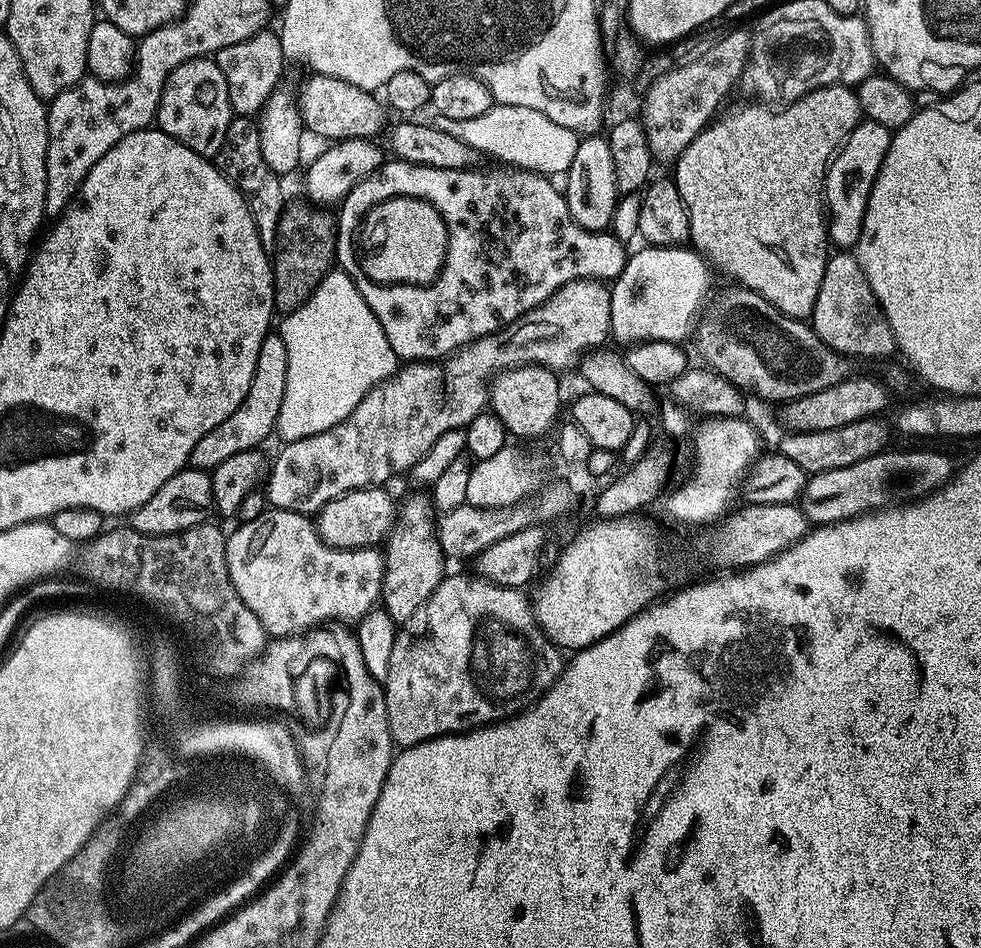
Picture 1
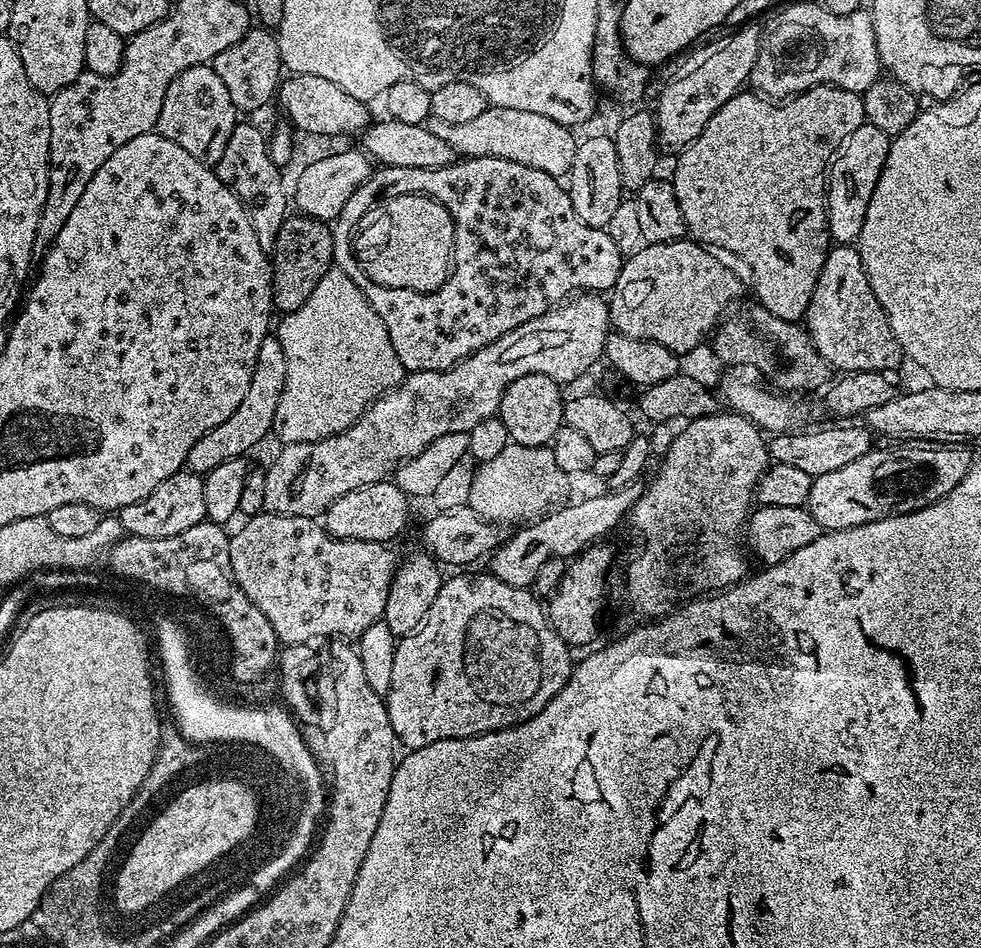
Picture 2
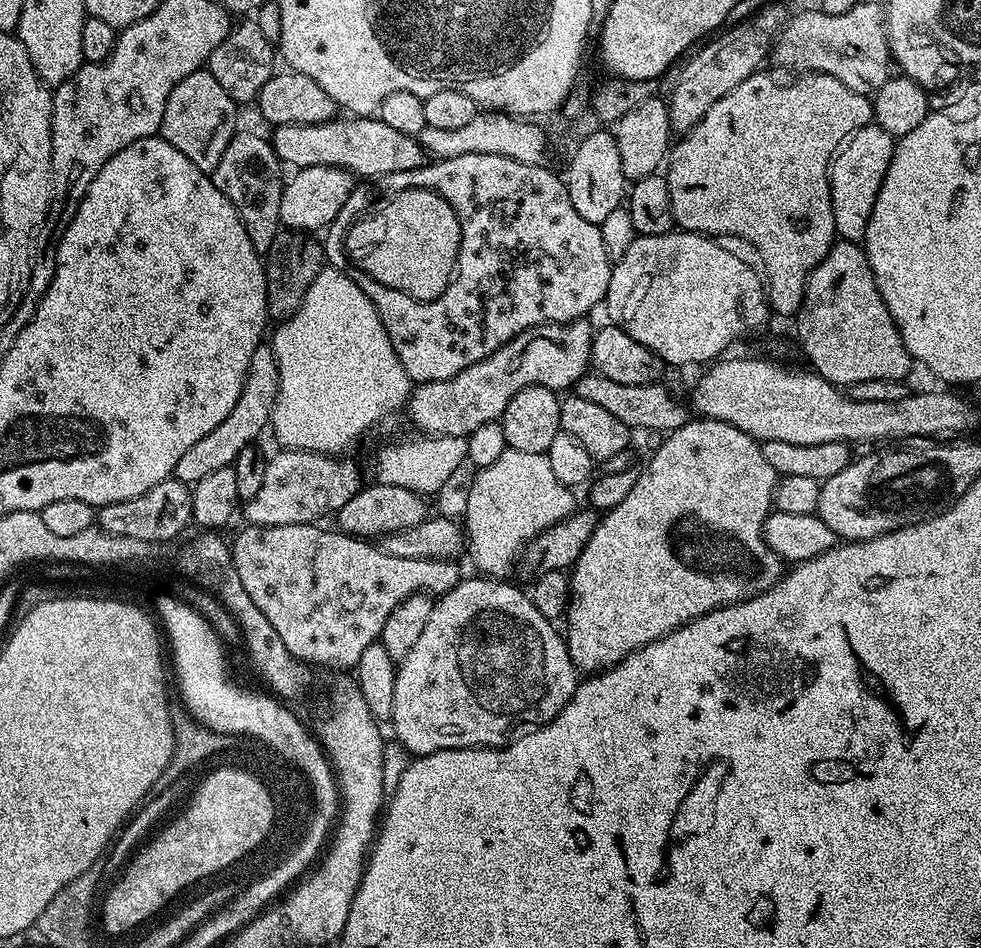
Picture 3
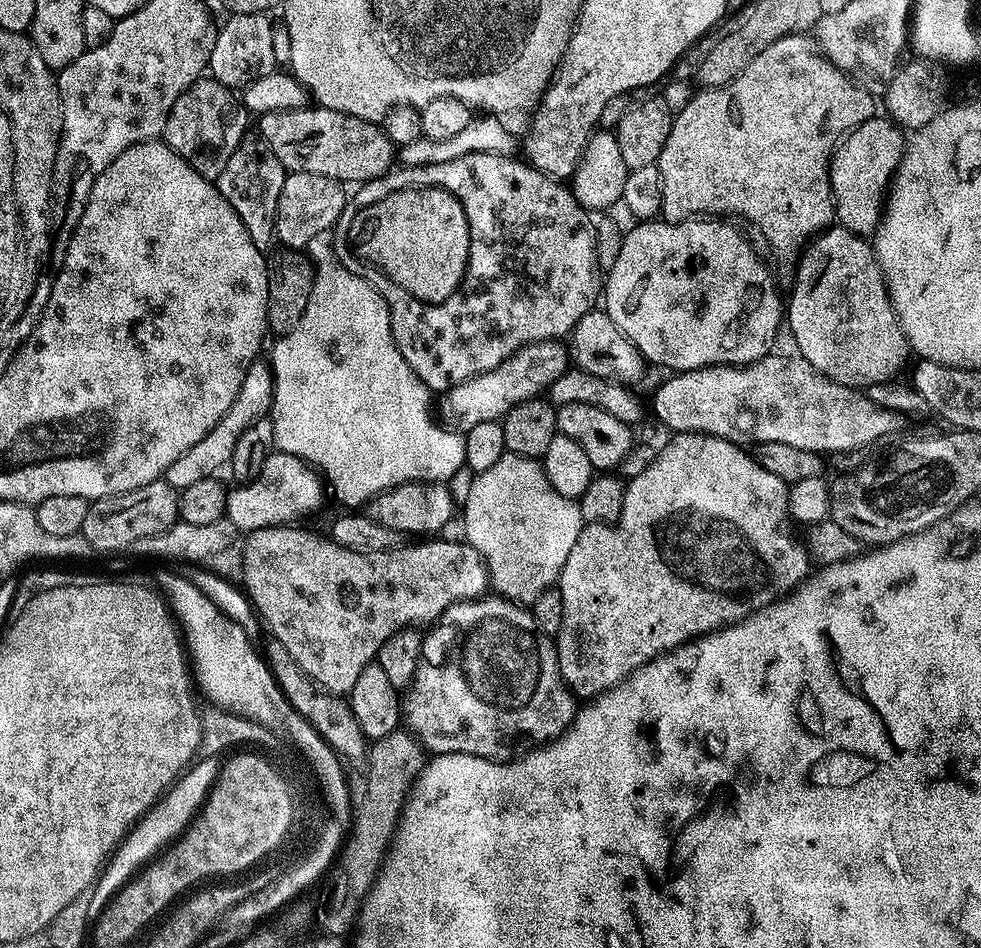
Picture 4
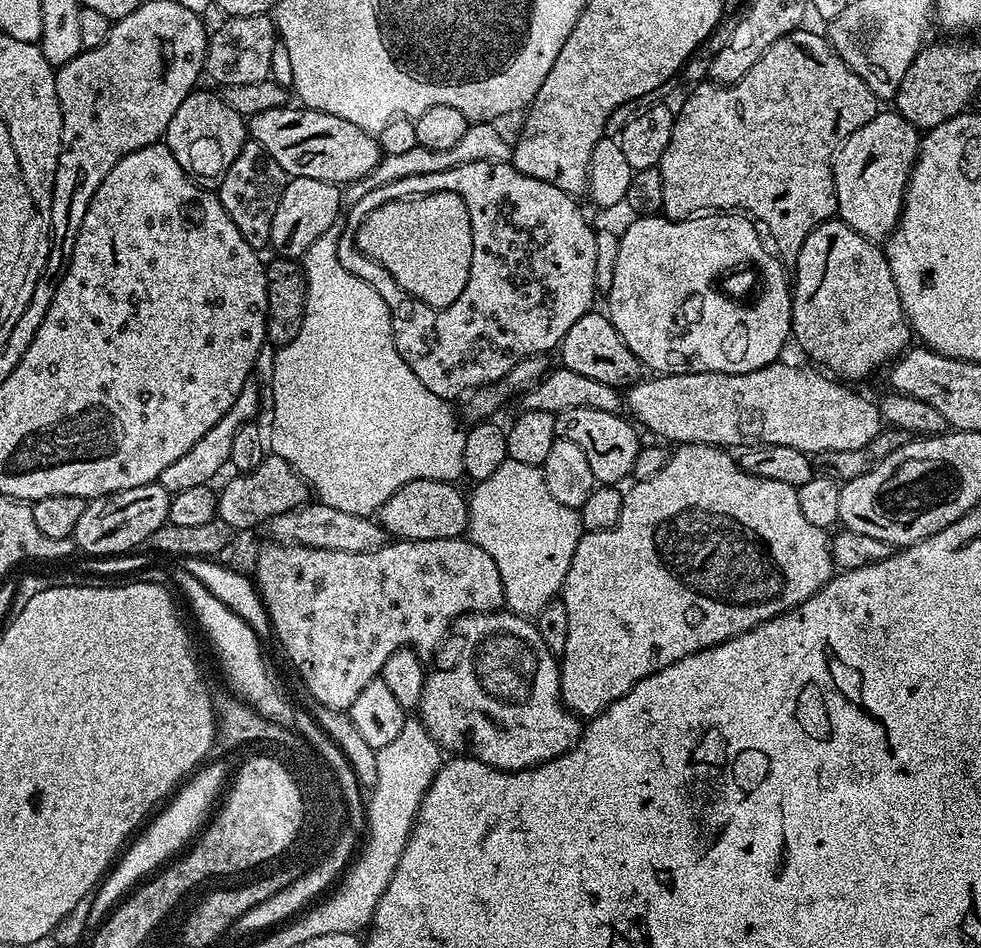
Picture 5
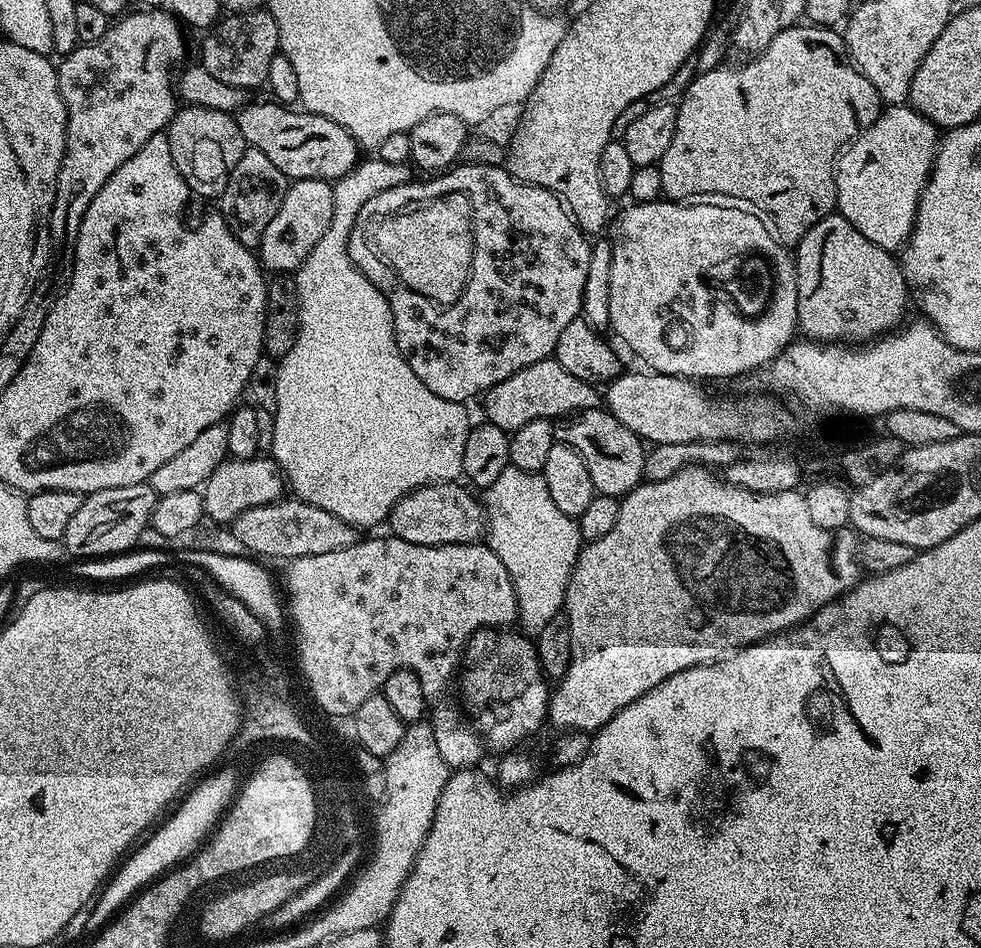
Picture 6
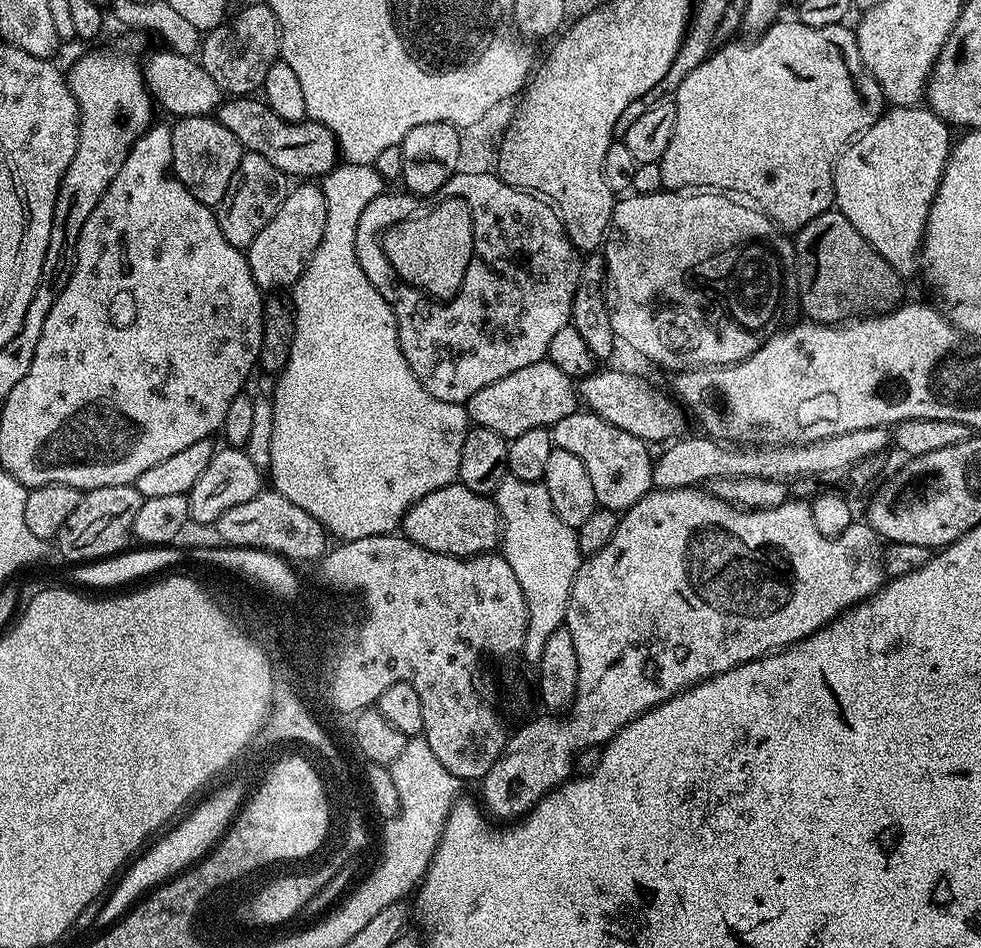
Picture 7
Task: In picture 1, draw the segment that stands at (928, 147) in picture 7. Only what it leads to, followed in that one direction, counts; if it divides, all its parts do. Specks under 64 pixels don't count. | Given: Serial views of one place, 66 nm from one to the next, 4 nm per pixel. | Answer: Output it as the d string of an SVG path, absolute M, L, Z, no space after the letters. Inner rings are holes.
M864 118L844 140L840 151L832 157L824 176L824 203L830 217L827 221L828 239L837 249L855 249L862 234L862 218L866 218L870 190L874 186L874 178L878 178L882 158L886 158L886 150L890 150L891 141L892 132L886 126Z

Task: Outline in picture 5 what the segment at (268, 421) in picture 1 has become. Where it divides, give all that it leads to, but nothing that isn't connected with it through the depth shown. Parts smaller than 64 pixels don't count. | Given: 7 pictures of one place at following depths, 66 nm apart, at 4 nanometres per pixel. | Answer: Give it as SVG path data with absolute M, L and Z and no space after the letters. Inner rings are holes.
M250 378L246 382L246 386L242 386L242 394L238 394L238 398L234 398L234 406L230 406L230 410L226 410L226 414L222 414L222 418L218 418L218 422L214 422L214 426L210 426L210 430L206 430L206 434L202 434L202 438L198 438L198 442L194 442L194 446L190 446L190 450L186 450L186 454L182 454L182 458L177 458L172 465L166 466L166 470L162 470L158 483L167 492L173 494L182 490L190 490L194 486L212 484L215 476L223 470L224 464L226 468L230 461L234 434L238 434L238 430L244 424L253 423L259 412L260 388L256 385L256 380Z

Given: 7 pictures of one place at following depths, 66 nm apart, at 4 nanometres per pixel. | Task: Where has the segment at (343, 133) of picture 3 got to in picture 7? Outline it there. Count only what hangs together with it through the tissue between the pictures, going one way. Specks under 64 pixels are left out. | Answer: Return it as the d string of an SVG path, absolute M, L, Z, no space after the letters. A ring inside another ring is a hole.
M255 95L225 99L216 109L214 116L222 126L226 126L226 130L230 130L230 134L234 134L234 138L238 138L238 142L245 152L262 154L262 158L266 158L266 162L278 166L278 170L282 170L284 175L289 178L295 178L295 176L300 176L296 178L323 178L338 163L336 136L329 128L307 118L303 120L278 118L278 114L274 114L274 110L270 110L270 106Z

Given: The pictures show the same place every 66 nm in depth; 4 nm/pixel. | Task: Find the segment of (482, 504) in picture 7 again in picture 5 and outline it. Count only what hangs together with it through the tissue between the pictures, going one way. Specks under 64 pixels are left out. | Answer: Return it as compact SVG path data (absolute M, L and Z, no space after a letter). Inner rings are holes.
M415 480L406 482L386 502L380 507L378 513L378 523L384 527L389 537L396 540L437 540L443 536L459 537L468 526L468 505L465 493L462 494L456 489L455 483L446 480Z

